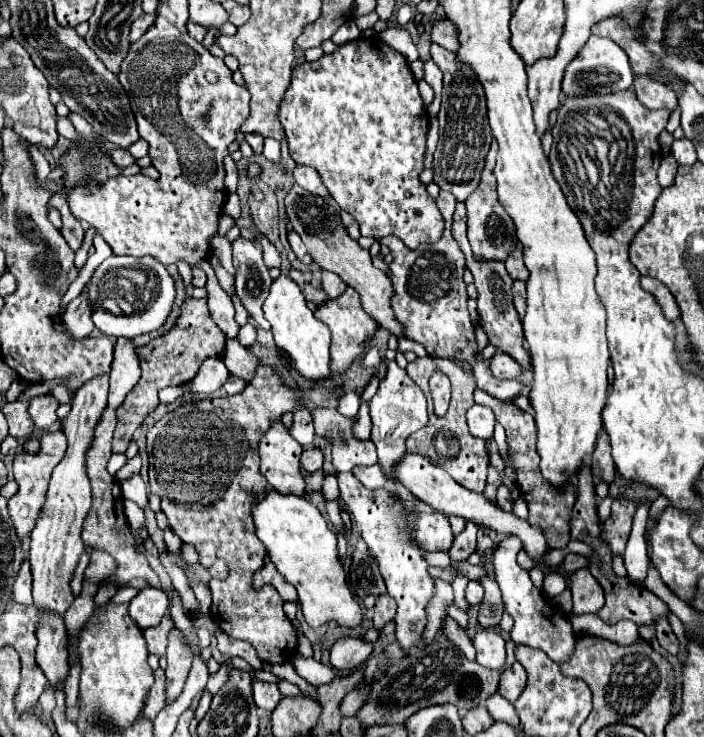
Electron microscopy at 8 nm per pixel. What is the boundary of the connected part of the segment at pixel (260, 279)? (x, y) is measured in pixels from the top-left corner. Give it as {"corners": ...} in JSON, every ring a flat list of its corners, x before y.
{"corners":[[237,238,233,242,233,266,235,266,235,288,237,296,247,308,249,316,255,318,255,322,263,330,271,330,263,316,263,302,267,298,271,276,261,256,261,246,257,242]]}

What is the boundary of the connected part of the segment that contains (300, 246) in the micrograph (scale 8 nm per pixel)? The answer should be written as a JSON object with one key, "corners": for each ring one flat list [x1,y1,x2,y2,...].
{"corners":[[291,231,288,232,287,239,297,258,305,264,310,264,312,262,312,258,308,254,307,249,301,240,301,237,295,231]]}

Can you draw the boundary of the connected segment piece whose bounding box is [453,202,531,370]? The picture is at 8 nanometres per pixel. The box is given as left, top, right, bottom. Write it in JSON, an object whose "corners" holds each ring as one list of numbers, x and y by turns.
{"corners":[[457,202,457,210,455,210,453,218,455,218,453,220,453,236,455,236,457,244,461,246,465,258,467,258,467,268,471,270,477,292,479,292,479,298,477,298,479,324,495,348,499,348,501,352,507,352,509,356,513,356,521,364,521,368,529,370,531,360,529,360,529,352,523,348,523,324,521,324,519,314,513,306,513,294,511,294,513,280,509,278,503,262,479,262,473,258,473,252,471,252,471,246,467,240,467,216,465,216,465,204,463,202]]}

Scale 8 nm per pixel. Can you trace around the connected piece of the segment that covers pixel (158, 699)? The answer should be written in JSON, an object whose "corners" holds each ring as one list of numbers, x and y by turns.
{"corners":[[159,668,155,670,155,684,149,690,149,696,145,700,145,708,143,708,143,716,153,720,163,708,165,708,165,672]]}

